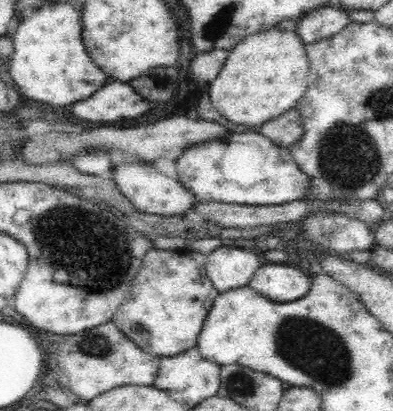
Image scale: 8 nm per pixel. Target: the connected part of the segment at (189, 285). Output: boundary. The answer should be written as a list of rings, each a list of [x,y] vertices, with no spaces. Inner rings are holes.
[[[184,247],[182,250],[150,248],[143,256],[138,276],[112,320],[144,352],[174,356],[196,346],[202,324],[220,292],[206,272],[207,256]]]

